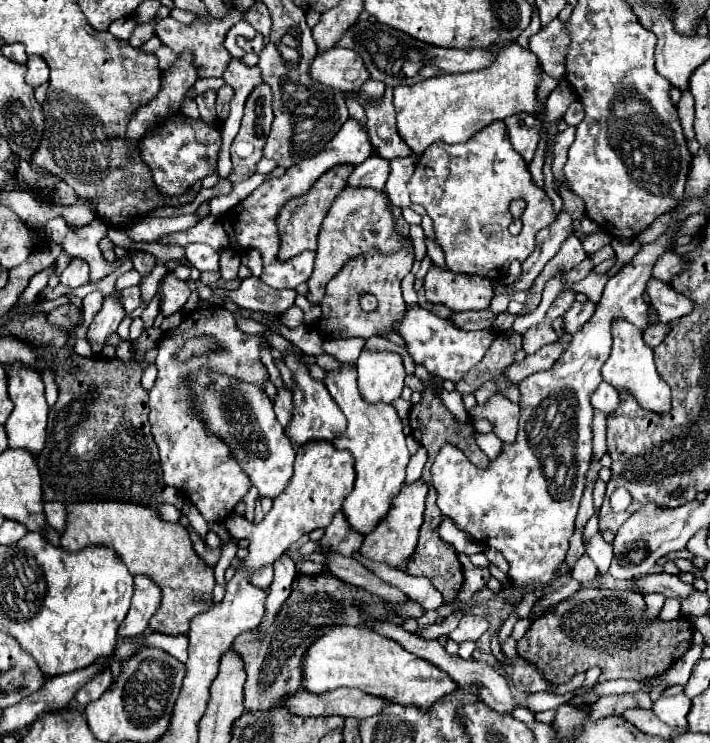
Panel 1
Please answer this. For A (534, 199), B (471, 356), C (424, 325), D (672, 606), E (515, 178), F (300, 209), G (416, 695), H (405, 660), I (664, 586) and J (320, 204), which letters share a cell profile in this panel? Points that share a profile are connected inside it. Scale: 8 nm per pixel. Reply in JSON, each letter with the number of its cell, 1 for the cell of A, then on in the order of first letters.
{"A":1,"B":2,"C":2,"D":3,"E":1,"F":4,"G":5,"H":5,"I":6,"J":4}

